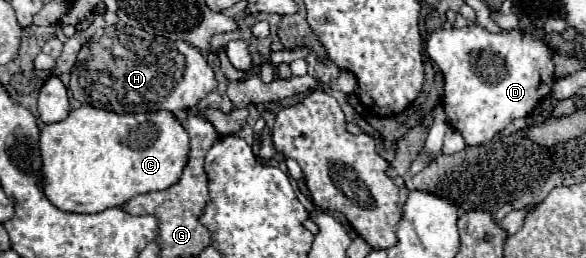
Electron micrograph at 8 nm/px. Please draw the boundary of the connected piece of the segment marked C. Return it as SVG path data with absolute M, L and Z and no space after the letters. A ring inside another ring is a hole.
M80 106L68 114L66 120L40 126L40 156L42 180L40 188L46 198L64 212L96 214L106 208L120 206L130 198L154 190L164 190L180 180L184 160L188 160L188 134L178 118L170 112L146 114L116 114L92 106Z

